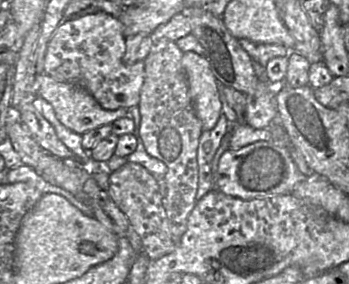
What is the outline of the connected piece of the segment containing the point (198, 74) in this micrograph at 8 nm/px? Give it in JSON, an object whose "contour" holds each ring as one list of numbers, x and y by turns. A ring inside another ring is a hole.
{"contour":[[187,51,183,53,181,63,196,116,201,121,203,131,211,130,221,114,219,83,203,56]]}

